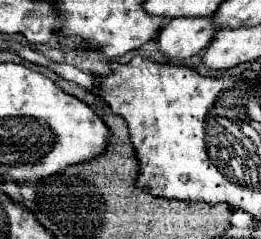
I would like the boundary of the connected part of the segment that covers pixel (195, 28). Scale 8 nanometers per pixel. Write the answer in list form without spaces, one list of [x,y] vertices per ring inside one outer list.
[[[179,18],[179,20],[169,20],[157,34],[155,42],[159,46],[159,52],[165,56],[165,58],[171,58],[171,60],[185,60],[185,58],[191,58],[195,56],[197,52],[201,52],[207,44],[209,44],[209,38],[213,36],[213,26],[209,26],[209,18]]]

